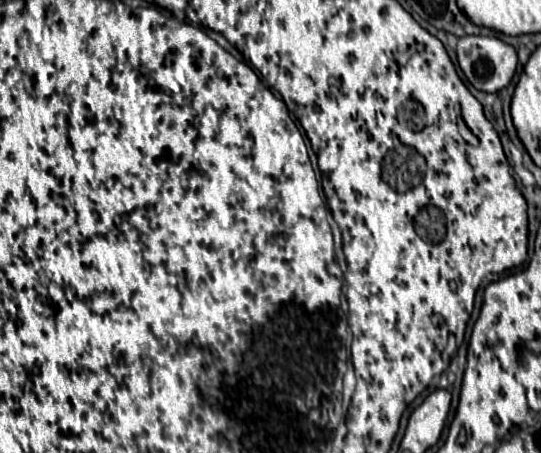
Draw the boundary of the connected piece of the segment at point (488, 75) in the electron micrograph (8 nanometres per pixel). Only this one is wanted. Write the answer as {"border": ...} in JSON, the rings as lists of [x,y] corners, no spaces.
{"border":[[[463,36],[457,42],[457,60],[467,76],[467,80],[483,92],[499,92],[511,84],[517,70],[517,52],[513,46],[505,44],[493,36]]]}

